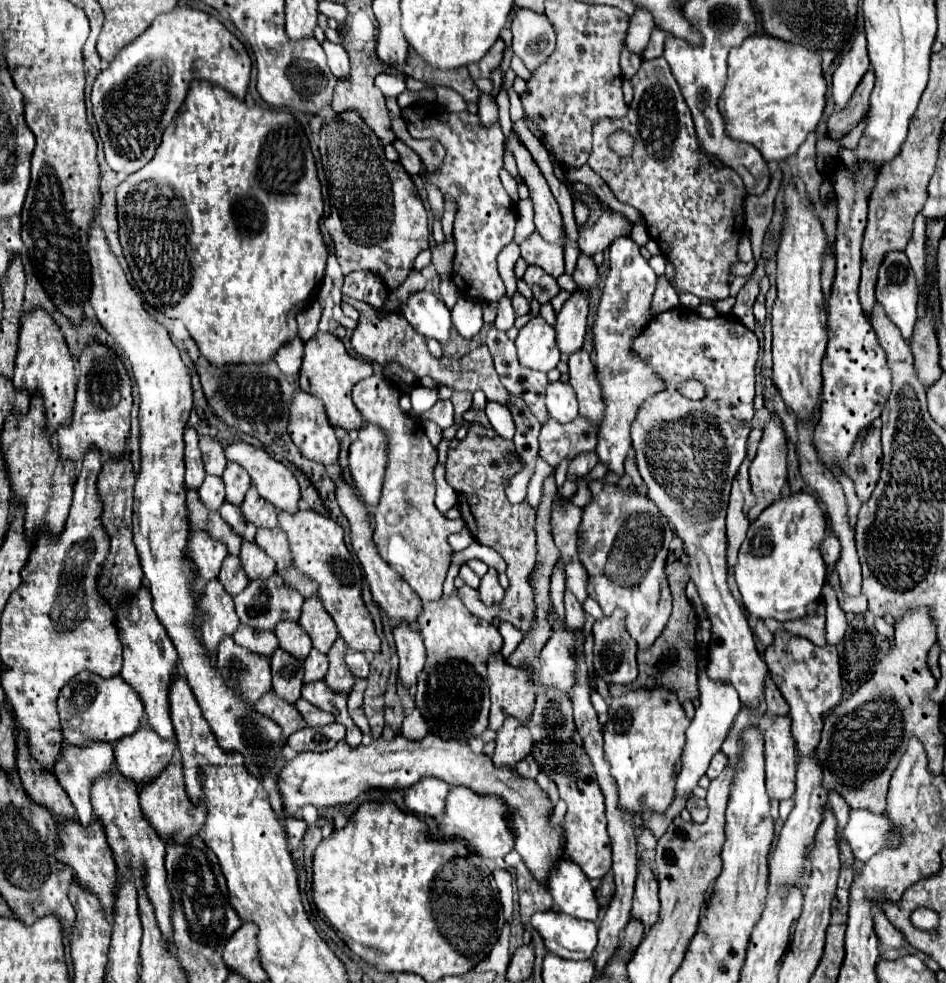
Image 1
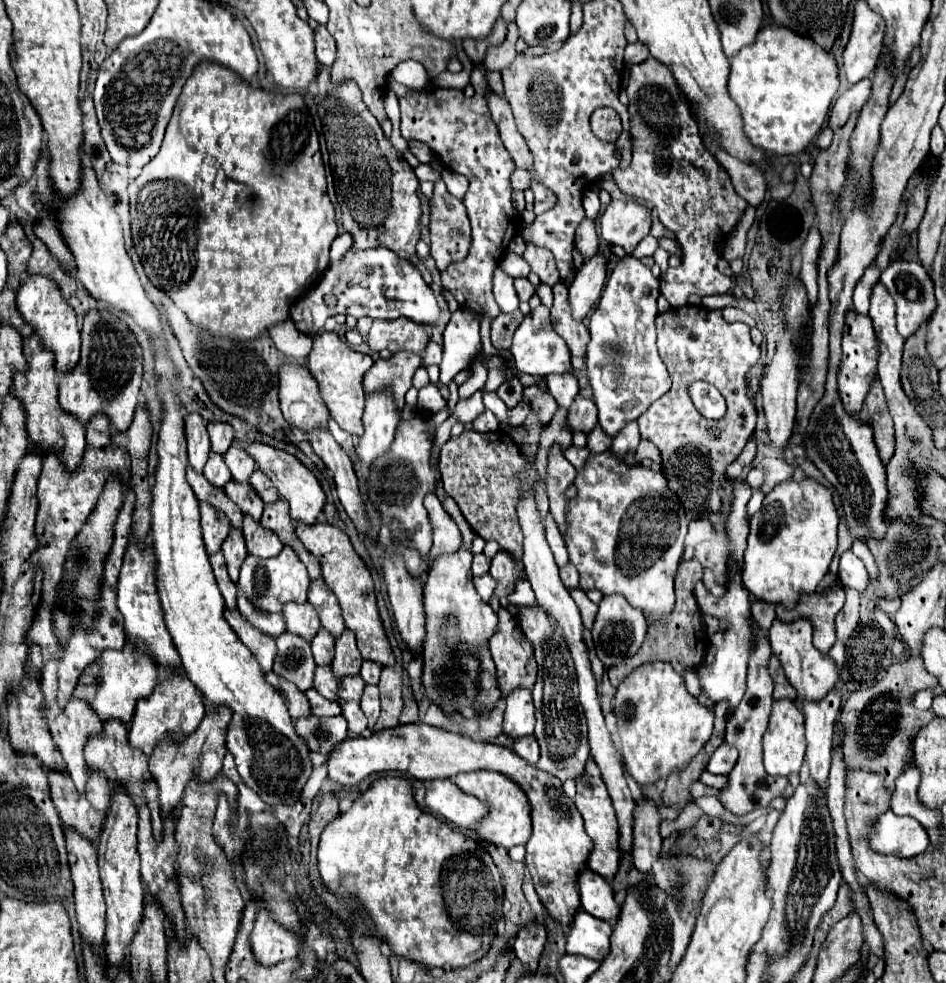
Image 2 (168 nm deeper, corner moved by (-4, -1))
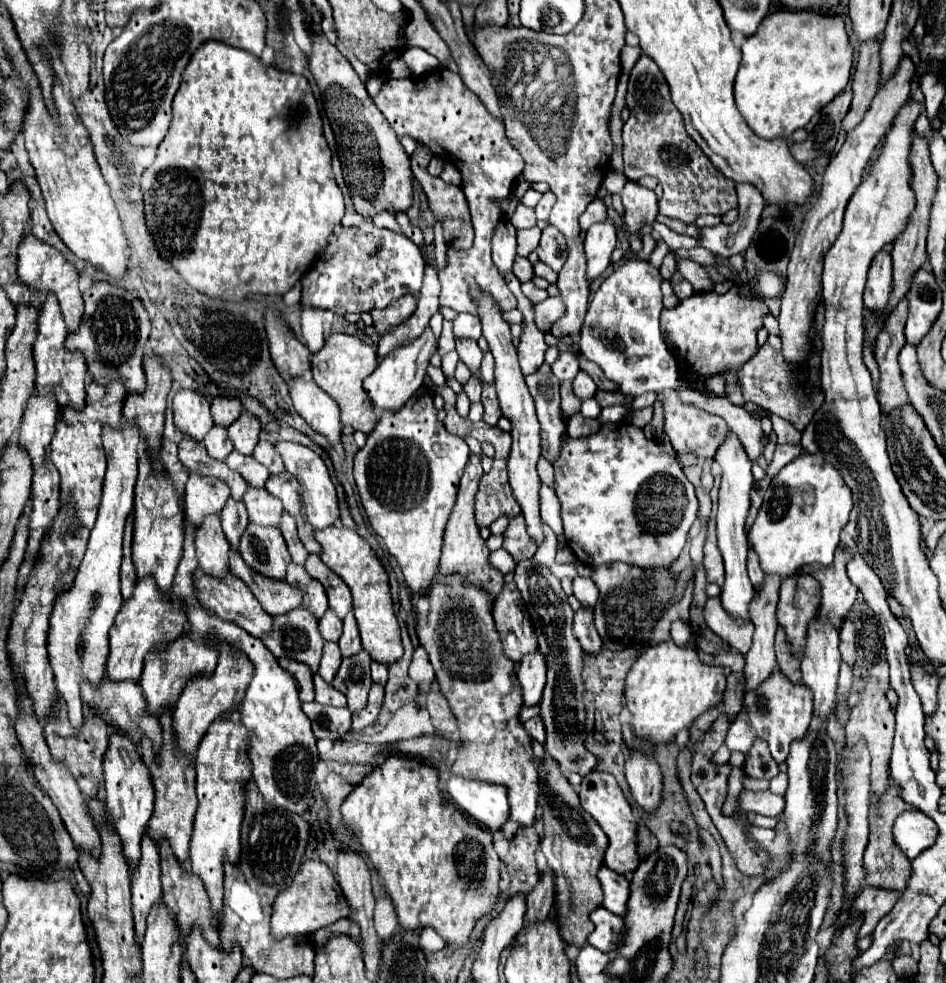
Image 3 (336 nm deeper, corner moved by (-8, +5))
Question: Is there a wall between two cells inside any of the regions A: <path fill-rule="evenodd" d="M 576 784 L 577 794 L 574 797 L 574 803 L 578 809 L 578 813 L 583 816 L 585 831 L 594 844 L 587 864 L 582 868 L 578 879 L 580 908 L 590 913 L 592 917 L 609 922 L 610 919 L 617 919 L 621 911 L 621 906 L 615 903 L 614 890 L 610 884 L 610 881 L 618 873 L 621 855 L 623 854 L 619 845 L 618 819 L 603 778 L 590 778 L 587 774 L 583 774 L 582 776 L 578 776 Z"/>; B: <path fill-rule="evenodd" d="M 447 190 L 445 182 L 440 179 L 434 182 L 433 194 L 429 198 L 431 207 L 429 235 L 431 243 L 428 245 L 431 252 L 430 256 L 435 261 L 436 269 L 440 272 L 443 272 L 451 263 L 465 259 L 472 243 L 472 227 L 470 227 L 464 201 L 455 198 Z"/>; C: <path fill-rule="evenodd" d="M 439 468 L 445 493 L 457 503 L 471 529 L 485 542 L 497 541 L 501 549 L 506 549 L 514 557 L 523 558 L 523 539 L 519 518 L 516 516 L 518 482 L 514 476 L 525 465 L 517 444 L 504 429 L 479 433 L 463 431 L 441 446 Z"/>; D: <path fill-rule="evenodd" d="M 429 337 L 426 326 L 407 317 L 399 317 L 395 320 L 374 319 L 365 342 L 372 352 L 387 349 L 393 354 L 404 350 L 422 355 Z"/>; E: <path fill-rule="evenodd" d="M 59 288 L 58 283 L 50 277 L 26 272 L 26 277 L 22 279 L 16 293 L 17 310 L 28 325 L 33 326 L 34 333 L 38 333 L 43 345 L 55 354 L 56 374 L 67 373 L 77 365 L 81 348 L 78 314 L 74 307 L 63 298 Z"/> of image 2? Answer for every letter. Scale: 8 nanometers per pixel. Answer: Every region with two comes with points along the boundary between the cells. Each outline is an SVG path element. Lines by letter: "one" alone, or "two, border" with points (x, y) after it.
A: two, border (586, 866), (598, 873), (609, 881)
B: one
C: one
D: one
E: one

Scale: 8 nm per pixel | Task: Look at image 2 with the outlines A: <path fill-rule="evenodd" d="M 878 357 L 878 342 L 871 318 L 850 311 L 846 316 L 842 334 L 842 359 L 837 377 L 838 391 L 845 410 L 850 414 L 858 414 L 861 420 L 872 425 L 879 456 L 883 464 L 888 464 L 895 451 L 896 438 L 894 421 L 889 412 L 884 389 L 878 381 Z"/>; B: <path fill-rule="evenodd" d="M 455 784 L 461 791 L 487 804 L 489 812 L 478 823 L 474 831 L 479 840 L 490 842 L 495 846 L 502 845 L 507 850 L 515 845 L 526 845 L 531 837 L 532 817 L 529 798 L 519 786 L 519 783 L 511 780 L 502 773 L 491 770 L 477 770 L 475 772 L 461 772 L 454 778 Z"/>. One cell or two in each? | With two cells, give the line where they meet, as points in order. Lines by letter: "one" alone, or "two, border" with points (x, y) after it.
A: two, border (877, 378), (870, 384), (858, 414)
B: one

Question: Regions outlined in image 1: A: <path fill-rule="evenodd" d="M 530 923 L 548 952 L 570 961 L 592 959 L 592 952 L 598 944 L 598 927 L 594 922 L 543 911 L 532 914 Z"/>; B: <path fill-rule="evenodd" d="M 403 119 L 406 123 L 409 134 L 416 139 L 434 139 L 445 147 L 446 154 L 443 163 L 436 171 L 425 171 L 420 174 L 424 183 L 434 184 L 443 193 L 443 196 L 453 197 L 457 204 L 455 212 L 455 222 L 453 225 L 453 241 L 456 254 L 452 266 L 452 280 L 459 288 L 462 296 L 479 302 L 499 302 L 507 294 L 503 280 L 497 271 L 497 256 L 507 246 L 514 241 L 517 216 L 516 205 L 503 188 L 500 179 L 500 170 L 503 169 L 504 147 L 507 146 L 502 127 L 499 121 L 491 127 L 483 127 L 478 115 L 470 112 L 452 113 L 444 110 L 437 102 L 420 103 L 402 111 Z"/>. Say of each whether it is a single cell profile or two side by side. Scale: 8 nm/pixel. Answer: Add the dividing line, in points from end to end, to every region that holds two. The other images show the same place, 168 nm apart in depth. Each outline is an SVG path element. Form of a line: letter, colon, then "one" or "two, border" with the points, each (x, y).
A: one
B: one

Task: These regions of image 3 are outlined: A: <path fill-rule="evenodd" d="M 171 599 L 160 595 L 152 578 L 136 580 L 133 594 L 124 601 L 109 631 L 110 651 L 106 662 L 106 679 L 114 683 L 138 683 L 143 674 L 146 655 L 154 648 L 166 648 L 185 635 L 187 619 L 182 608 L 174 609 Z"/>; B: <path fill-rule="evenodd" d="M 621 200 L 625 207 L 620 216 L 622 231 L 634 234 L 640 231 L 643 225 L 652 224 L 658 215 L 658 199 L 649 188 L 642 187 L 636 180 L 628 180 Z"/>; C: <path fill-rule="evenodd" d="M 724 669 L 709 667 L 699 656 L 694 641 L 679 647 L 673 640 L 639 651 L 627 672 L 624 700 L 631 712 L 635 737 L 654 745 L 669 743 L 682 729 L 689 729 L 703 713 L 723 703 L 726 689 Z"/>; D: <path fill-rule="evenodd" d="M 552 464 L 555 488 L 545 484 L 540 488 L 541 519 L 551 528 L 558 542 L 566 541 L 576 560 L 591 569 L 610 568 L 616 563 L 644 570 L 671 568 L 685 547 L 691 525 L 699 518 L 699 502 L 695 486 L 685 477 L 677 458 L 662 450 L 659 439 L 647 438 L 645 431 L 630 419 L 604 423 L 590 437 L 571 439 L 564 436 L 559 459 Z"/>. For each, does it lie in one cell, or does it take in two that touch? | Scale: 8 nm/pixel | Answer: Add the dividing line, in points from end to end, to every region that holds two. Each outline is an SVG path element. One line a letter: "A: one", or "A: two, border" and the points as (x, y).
A: one
B: one
C: one
D: two, border (554, 489), (559, 501), (559, 518), (566, 540)

